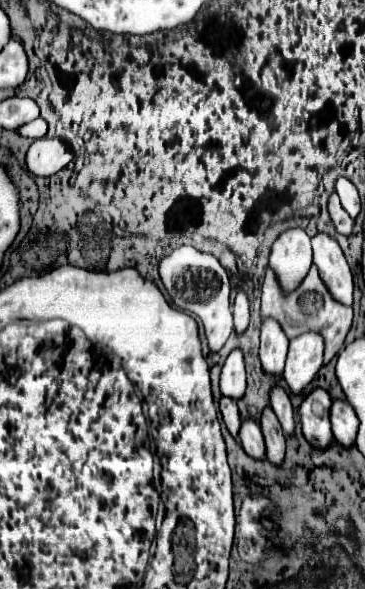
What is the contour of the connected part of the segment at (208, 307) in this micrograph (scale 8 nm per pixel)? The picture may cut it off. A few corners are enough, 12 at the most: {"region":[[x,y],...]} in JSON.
{"region":[[191,246],[161,260],[175,306],[203,320],[209,350],[233,332],[229,274]]}

